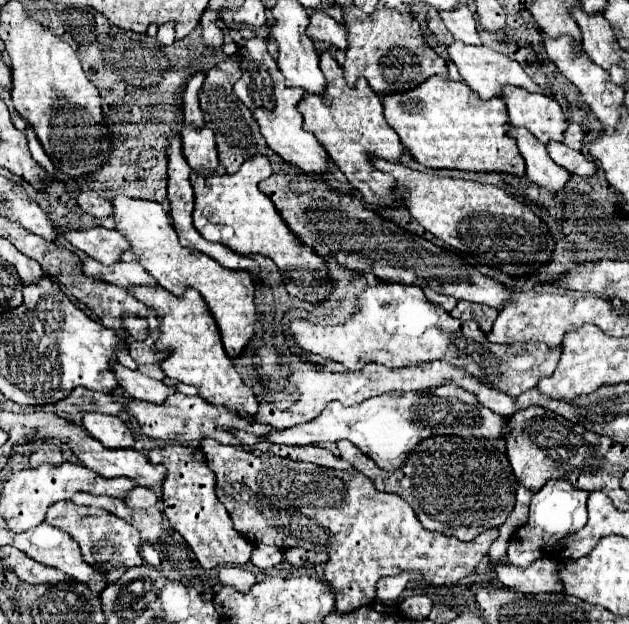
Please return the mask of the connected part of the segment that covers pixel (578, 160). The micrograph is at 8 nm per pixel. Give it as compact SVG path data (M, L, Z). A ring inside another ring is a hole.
M551 142L547 146L547 152L553 158L553 162L559 164L561 168L565 168L569 174L577 174L577 176L595 176L597 174L597 166L593 160L589 160L583 152L567 148L561 142Z

